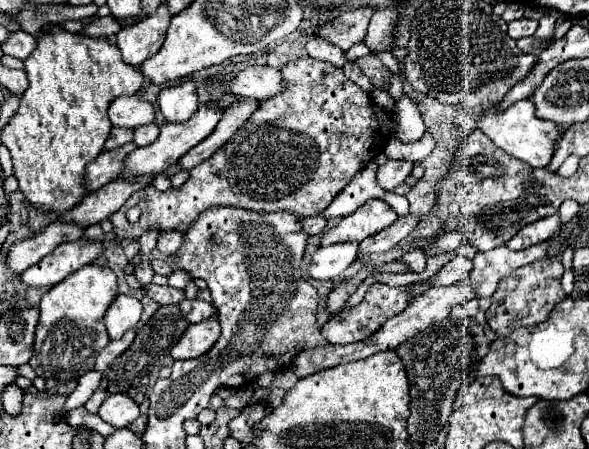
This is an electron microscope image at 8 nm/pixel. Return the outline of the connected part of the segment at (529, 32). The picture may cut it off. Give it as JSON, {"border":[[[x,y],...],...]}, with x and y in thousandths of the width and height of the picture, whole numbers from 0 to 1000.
{"border":[[[876,42],[876,47],[862,51],[862,78],[869,87],[903,82],[910,65],[913,65],[913,47],[903,47],[903,42]]]}

